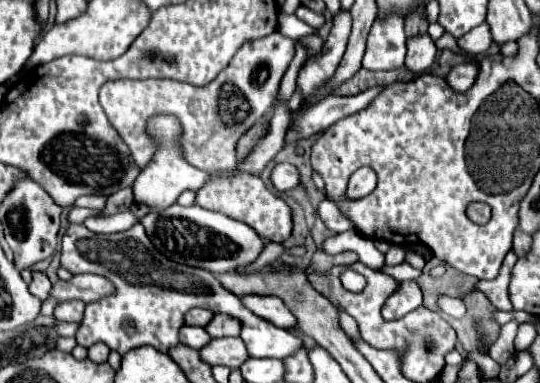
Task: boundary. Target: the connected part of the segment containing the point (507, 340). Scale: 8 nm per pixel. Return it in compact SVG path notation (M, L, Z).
M514 320L514 322L508 322L506 326L502 326L502 330L500 330L500 336L498 336L498 340L492 344L492 348L490 348L490 356L502 366L502 364L506 364L506 360L512 356L512 352L514 352L514 338L516 338L516 330L518 330L518 322Z

